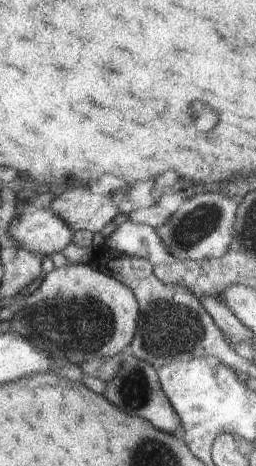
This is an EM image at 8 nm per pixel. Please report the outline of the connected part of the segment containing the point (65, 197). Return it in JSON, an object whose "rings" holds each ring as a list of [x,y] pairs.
{"rings":[[[67,188],[47,205],[53,214],[73,232],[95,233],[117,215],[117,205],[109,196],[93,194],[87,188]]]}

